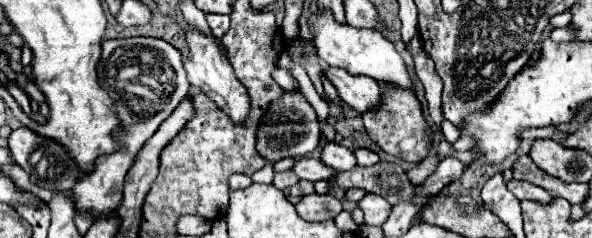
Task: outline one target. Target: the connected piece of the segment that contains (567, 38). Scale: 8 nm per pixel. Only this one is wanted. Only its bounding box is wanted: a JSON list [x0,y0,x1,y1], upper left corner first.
[550,26,576,42]

